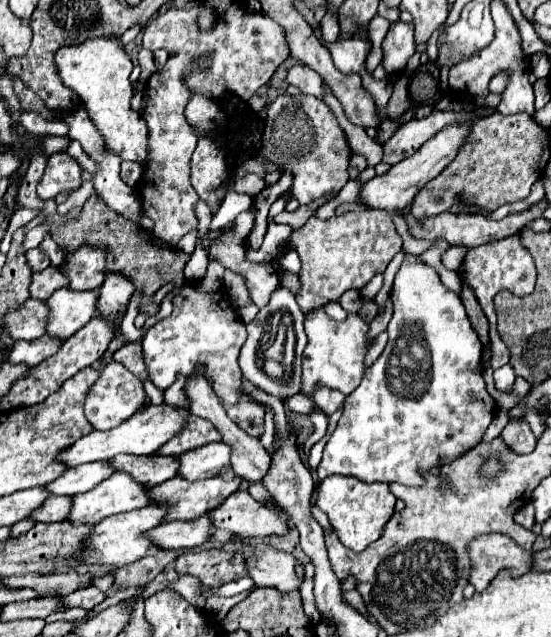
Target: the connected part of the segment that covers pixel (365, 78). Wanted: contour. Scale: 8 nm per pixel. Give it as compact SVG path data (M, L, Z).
M362 71L360 73L362 75L362 83L364 83L364 87L374 95L374 99L376 99L376 105L378 105L378 109L380 109L380 119L386 119L386 103L388 103L388 99L390 99L390 93L392 93L392 85L384 79L384 81L376 81L370 73L366 73L366 71Z

